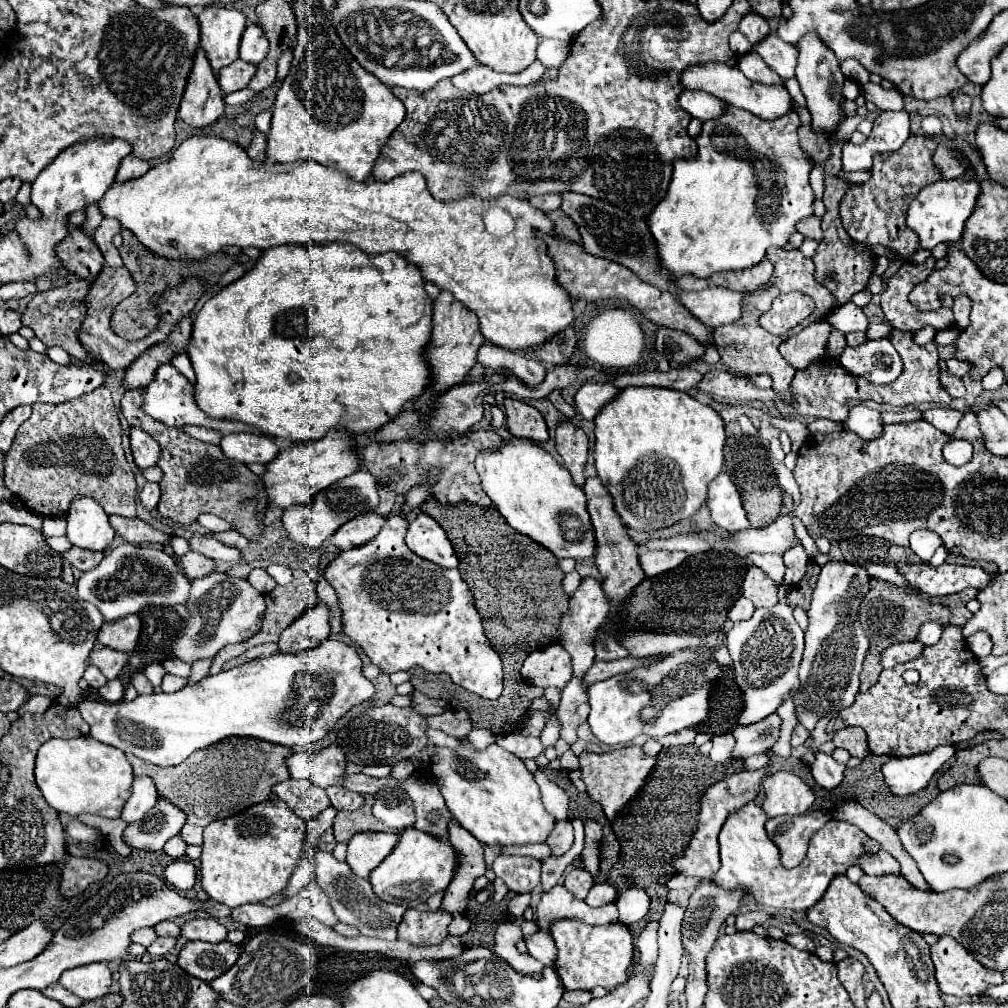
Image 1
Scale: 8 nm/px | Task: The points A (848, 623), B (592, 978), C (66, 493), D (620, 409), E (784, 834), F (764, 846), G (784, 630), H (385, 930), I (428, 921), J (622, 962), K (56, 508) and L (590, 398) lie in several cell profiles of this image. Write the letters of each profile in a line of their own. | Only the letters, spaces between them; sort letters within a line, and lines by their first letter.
A
B J
C K
D
E
F
G
H
I
L

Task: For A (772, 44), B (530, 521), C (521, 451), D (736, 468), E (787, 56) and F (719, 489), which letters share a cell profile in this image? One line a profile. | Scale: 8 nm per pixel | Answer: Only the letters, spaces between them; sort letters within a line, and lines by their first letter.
A E
B C
D
F

